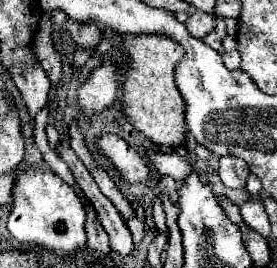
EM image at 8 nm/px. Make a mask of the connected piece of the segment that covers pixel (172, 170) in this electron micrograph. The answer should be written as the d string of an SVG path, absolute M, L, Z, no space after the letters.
M148 151L148 159L150 159L150 163L154 165L154 171L156 171L158 179L160 179L162 175L168 175L168 173L170 173L172 179L184 179L186 175L195 171L199 174L201 181L212 189L206 175L200 172L200 170L196 168L196 165L192 165L186 157L182 157L178 151L170 151L170 153L152 153L152 151Z

